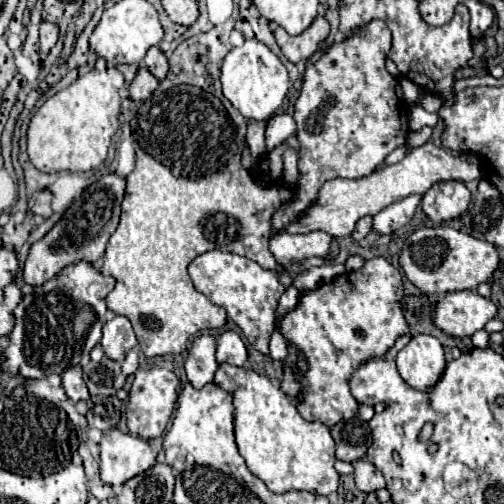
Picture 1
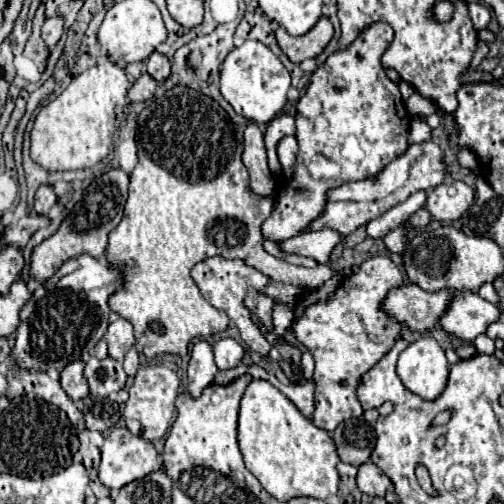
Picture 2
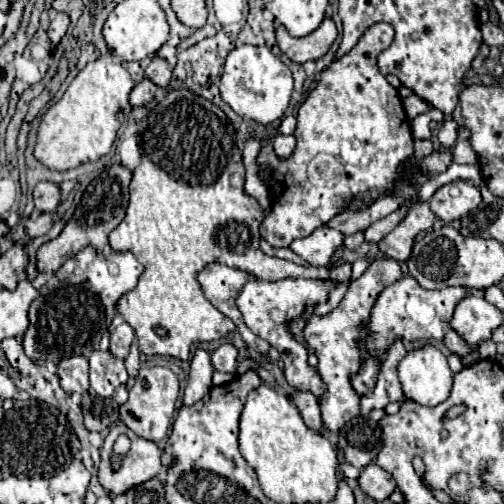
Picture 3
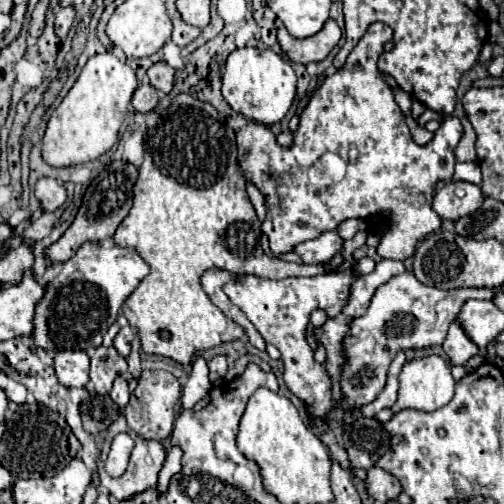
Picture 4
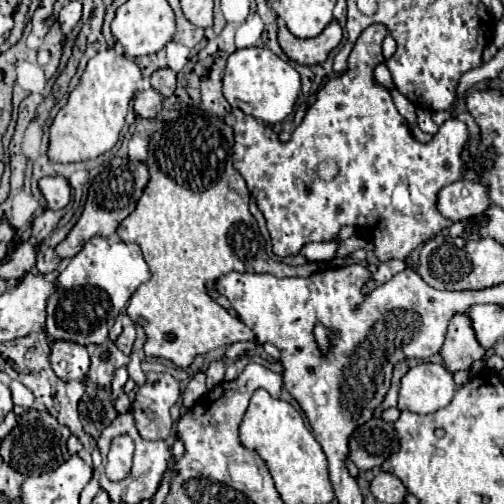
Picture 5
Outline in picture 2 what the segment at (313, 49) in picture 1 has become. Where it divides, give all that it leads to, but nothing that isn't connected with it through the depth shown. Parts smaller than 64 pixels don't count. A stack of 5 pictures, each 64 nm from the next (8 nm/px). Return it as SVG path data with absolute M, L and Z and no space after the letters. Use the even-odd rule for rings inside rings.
M322 16L312 30L308 30L304 36L298 36L298 38L290 36L280 26L276 30L276 40L278 40L278 46L282 48L282 52L290 58L290 62L298 64L306 58L316 58L326 48L332 34L334 34L332 22L326 16Z

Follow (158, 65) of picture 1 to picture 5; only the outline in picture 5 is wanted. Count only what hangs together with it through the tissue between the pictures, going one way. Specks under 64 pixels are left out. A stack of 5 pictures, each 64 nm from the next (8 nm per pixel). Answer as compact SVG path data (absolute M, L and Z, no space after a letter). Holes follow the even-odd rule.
M160 68L150 76L150 80L152 80L152 88L156 92L160 92L162 96L172 96L172 92L176 88L176 72L174 70Z

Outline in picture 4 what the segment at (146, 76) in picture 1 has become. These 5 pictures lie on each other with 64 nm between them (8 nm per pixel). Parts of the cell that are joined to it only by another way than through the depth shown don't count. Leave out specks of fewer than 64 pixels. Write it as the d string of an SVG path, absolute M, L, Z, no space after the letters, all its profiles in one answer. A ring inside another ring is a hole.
M140 84L132 96L132 106L136 112L150 112L158 104L158 92L150 84Z

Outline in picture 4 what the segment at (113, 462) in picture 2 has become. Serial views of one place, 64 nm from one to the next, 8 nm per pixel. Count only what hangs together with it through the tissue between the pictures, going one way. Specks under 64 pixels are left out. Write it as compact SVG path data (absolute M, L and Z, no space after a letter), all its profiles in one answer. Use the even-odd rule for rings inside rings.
M118 418L118 420L108 428L108 436L106 436L104 446L102 446L102 452L100 452L100 464L98 464L100 484L102 484L102 486L104 486L104 488L106 488L116 500L132 498L134 494L144 492L144 490L150 488L150 486L156 486L156 482L158 482L158 474L160 474L160 468L162 468L162 464L164 464L164 458L166 458L166 450L164 450L164 446L162 446L160 442L140 438L136 432L132 432L132 428L128 428L128 424L126 424L124 418ZM118 432L126 432L126 434L130 434L132 440L134 440L136 444L134 444L134 450L132 450L132 462L128 462L126 472L124 472L120 478L110 478L110 476L106 474L106 470L104 470L104 462L106 462L106 454L108 454L108 450L110 450L110 442L112 442L112 438L114 438Z

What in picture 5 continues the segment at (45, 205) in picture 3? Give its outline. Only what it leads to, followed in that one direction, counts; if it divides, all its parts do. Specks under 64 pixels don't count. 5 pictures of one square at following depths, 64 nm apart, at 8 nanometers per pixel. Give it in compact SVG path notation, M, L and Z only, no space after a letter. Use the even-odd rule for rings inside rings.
M60 176L42 178L38 182L38 188L46 198L46 208L50 210L60 210L70 202L70 184L66 178L60 178Z

